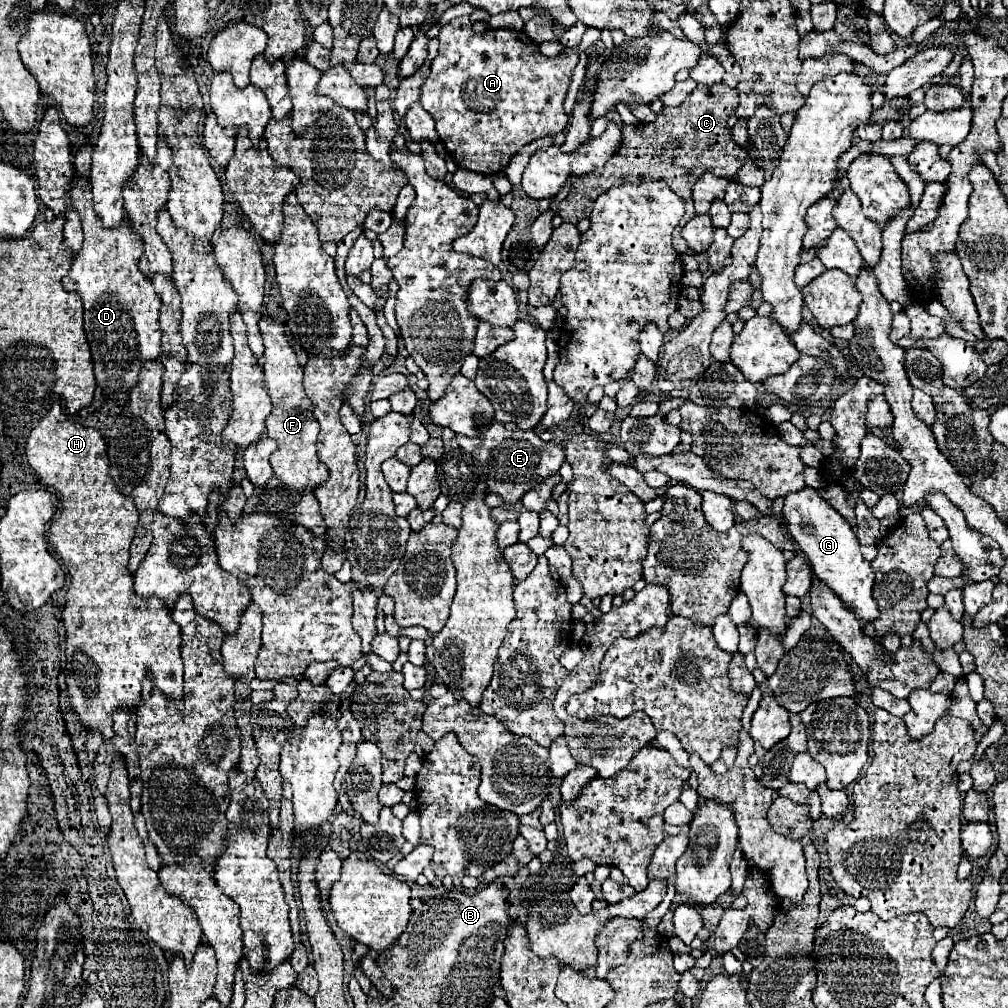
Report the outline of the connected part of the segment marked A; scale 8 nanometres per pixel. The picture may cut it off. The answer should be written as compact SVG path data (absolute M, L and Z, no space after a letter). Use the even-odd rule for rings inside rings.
M457 17L445 25L441 25L439 29L439 53L437 57L431 61L431 73L429 77L425 79L423 87L421 87L421 105L423 109L435 119L435 125L437 125L437 133L447 149L447 153L453 157L453 161L457 163L459 169L467 169L467 171L473 171L473 173L481 173L481 175L495 175L495 173L501 173L505 171L505 167L509 165L511 157L527 143L531 141L537 141L541 137L553 137L557 133L561 133L569 121L565 109L563 109L563 101L565 101L565 95L569 91L569 85L571 85L571 75L573 75L573 69L575 65L579 63L579 55L577 55L577 49L569 49L565 53L559 53L557 57L545 57L541 55L539 51L539 45L535 41L531 41L525 31L513 31L513 29L485 29L483 33L475 33L473 31L473 25L469 21L469 17Z

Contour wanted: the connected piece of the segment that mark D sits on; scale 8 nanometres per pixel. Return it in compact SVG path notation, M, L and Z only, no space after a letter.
M75 175L73 179L73 189L71 189L71 199L73 207L81 215L83 223L83 245L77 251L69 273L63 277L63 287L67 291L75 291L83 299L83 309L85 309L85 333L91 353L93 353L93 365L95 365L95 377L97 385L103 389L103 393L119 393L119 397L113 397L119 405L127 401L127 391L135 387L139 369L143 365L141 359L157 359L161 355L161 325L159 325L159 307L161 299L155 295L151 279L141 275L137 261L143 253L141 239L129 231L129 223L121 223L121 227L103 227L99 215L93 211L93 197L89 191L89 181L83 179L81 175Z

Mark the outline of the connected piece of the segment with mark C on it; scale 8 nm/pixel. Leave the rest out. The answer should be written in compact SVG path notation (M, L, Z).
M725 83L717 85L697 85L687 101L679 107L665 107L655 123L641 123L641 125L625 125L625 141L619 147L617 155L605 163L603 173L591 171L589 175L581 175L581 179L575 179L569 195L559 203L559 215L567 223L579 223L585 219L595 199L605 193L609 187L623 185L623 183L645 183L645 181L665 181L677 195L687 203L687 213L679 222L673 233L673 247L679 255L687 253L689 247L685 239L681 237L681 229L695 217L693 201L691 201L691 189L693 183L705 173L713 173L725 179L733 179L737 171L745 165L747 151L733 143L731 129L727 127L727 119L735 113L739 103L737 91L727 87Z

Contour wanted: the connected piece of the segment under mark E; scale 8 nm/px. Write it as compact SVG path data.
M503 423L489 425L479 437L473 439L457 435L457 441L463 451L473 455L479 471L487 477L489 491L501 495L505 499L505 505L515 505L517 501L521 501L525 491L529 491L529 487L533 487L535 481L543 481L551 473L559 471L565 459L565 453L559 445L551 441L549 443L541 441L535 435L535 431L521 431L521 429L509 431L505 429Z

